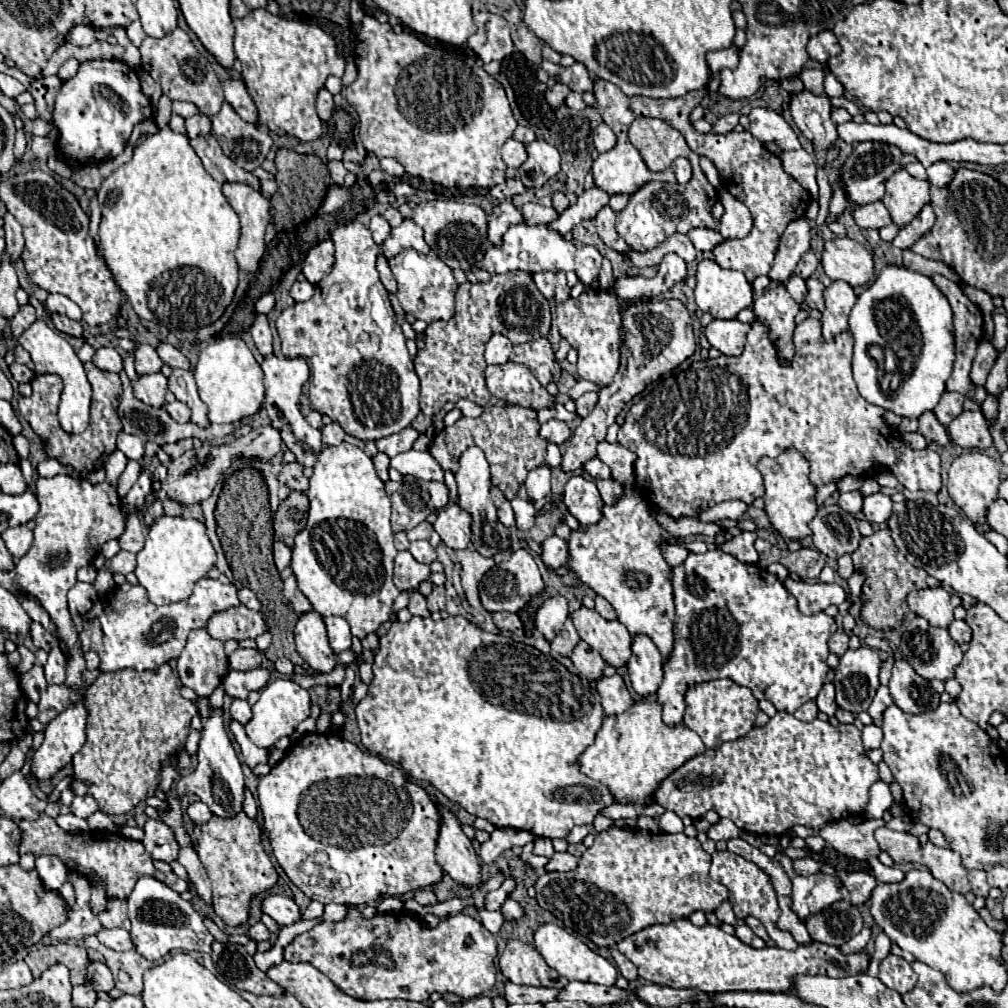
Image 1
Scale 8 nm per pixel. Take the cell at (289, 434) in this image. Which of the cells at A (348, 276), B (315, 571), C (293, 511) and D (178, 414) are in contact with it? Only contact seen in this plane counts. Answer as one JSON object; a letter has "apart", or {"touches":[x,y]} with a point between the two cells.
{"A":{"touches":[307,365]},"B":{"touches":[316,457]},"C":"apart","D":"apart"}

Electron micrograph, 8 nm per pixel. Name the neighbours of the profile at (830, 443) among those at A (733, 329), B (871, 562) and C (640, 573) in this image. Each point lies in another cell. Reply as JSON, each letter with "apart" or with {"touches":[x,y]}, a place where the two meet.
{"A":{"touches":[743,348]},"B":"apart","C":{"touches":[638,493]}}

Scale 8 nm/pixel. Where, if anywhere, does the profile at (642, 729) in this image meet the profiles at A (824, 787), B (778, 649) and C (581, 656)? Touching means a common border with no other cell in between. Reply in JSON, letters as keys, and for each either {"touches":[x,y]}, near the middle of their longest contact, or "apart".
{"A":{"touches":[673,770]},"B":{"touches":[662,713]},"C":"apart"}

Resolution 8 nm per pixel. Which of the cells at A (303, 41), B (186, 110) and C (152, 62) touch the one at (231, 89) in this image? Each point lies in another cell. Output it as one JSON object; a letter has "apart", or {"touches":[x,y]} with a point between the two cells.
{"A":{"touches":[251,99]},"B":"apart","C":{"touches":[223,90]}}

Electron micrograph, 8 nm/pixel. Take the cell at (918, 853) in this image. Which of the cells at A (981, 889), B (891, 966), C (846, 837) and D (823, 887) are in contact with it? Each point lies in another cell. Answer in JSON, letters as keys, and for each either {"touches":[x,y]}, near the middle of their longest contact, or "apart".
{"A":{"touches":[968,881]},"B":"apart","C":{"touches":[875,838]},"D":"apart"}

